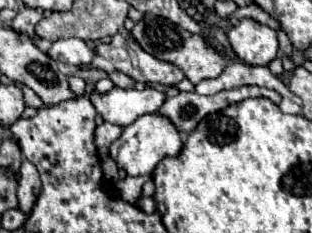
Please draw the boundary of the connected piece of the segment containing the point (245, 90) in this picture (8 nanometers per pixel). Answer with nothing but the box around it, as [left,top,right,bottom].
[157,87,281,133]

